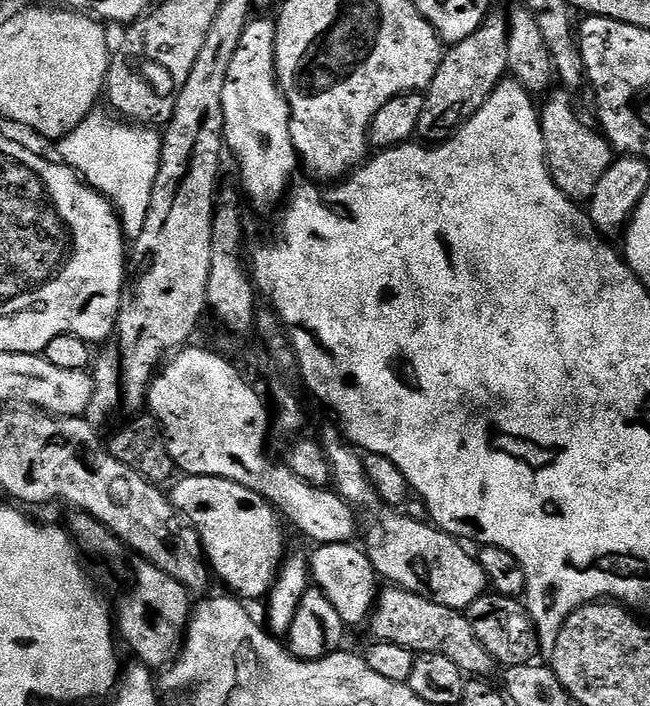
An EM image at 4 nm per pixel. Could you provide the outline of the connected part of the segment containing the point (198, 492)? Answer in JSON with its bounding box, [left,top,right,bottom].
[170,475,286,601]

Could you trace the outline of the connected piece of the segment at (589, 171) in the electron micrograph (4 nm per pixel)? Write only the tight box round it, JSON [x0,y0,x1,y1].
[540,91,614,202]

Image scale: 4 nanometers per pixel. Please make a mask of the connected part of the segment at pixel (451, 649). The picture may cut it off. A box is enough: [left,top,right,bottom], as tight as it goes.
[370,586,494,677]

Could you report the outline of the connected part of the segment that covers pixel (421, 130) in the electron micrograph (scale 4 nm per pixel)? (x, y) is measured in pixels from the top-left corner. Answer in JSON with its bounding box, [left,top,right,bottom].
[416,11,508,142]

